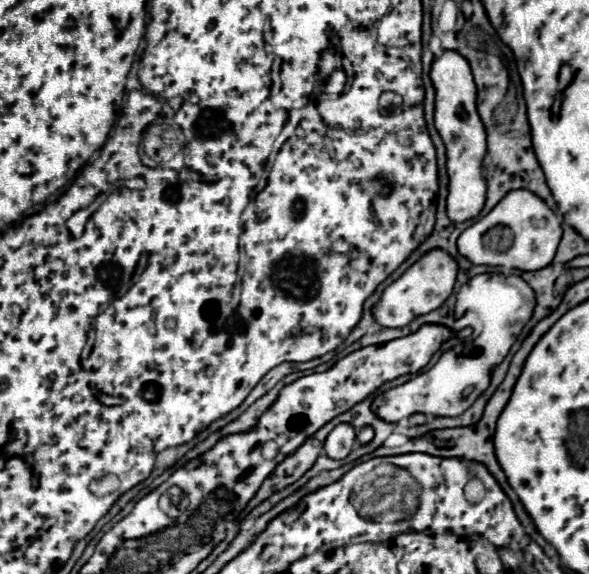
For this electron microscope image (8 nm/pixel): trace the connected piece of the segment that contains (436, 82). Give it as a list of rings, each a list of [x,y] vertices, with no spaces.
[[[444,51],[438,59],[434,59],[430,79],[436,89],[434,125],[446,145],[446,171],[448,171],[446,213],[454,223],[462,223],[480,213],[486,195],[486,181],[480,175],[482,157],[486,155],[486,135],[484,125],[476,111],[476,85],[468,61],[458,51]]]

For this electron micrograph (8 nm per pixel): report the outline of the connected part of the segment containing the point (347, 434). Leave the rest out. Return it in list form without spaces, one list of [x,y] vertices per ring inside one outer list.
[[[340,423],[328,433],[324,441],[324,451],[330,459],[344,459],[352,451],[352,443],[354,443],[354,427],[348,423]]]

